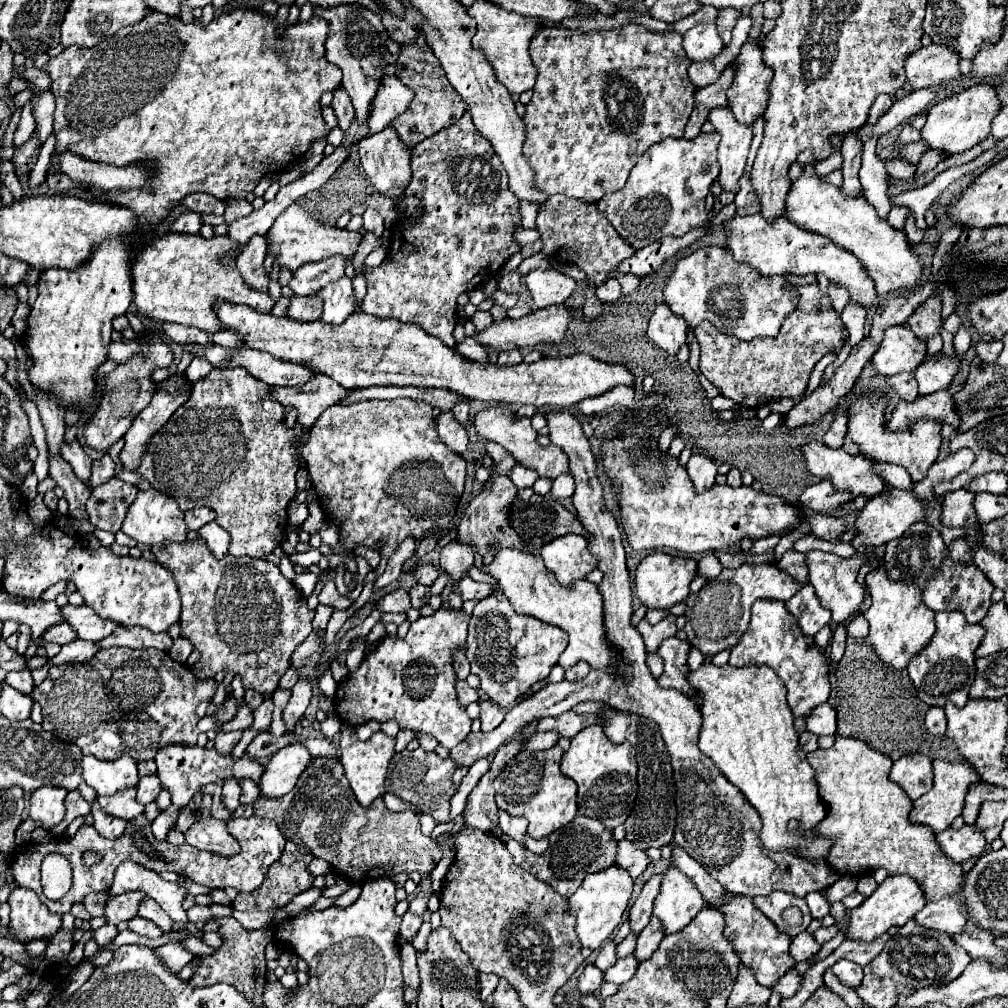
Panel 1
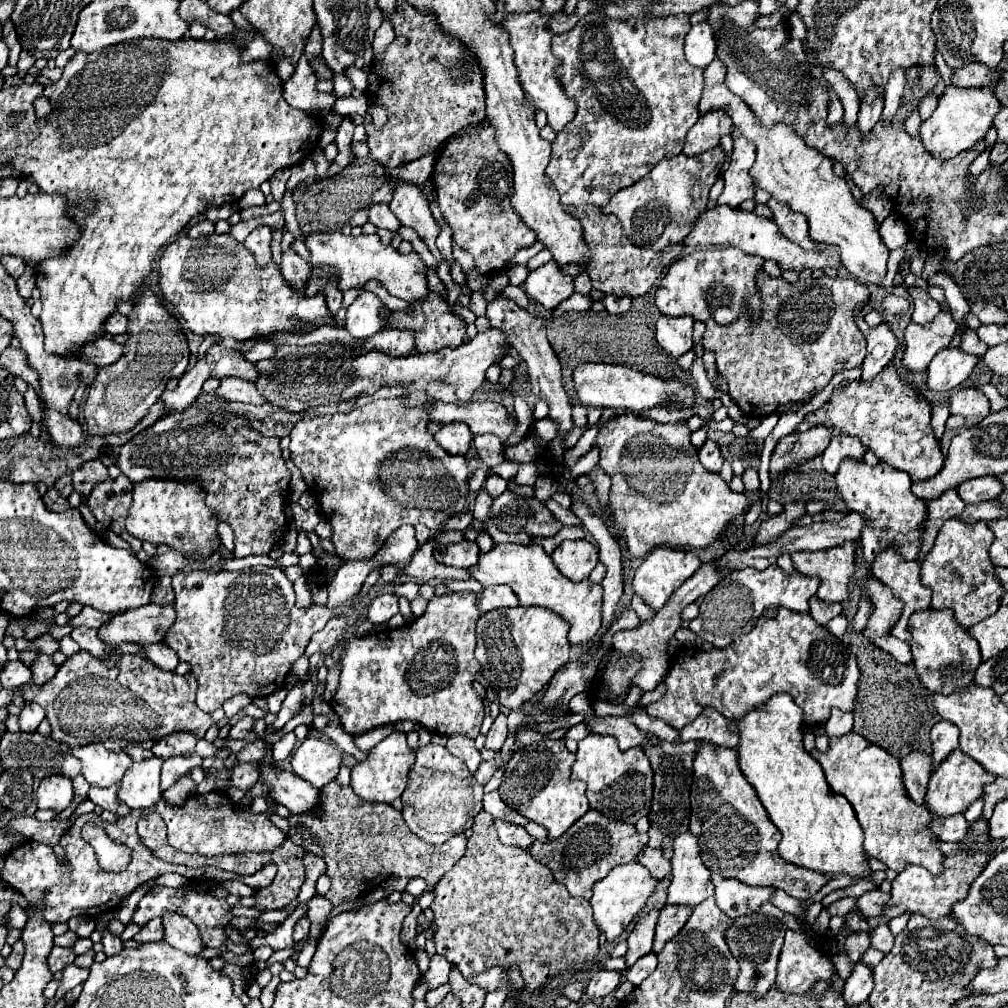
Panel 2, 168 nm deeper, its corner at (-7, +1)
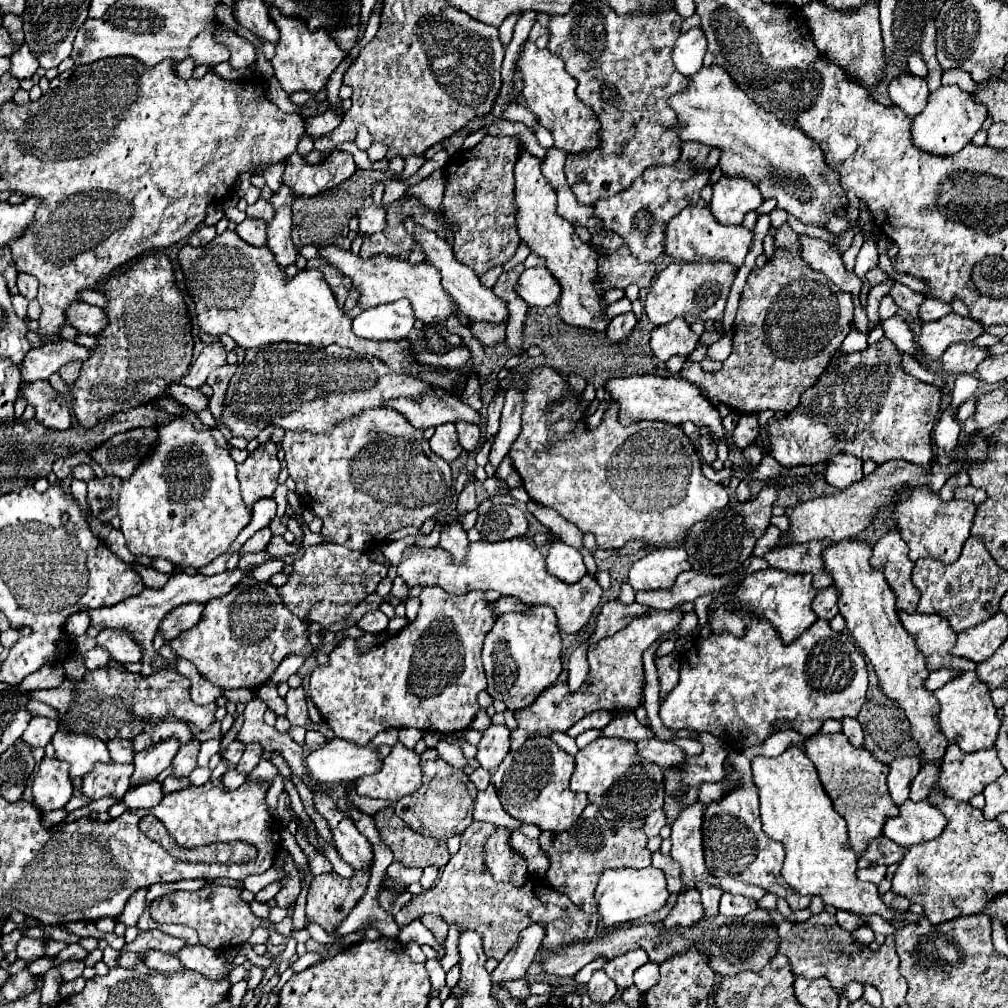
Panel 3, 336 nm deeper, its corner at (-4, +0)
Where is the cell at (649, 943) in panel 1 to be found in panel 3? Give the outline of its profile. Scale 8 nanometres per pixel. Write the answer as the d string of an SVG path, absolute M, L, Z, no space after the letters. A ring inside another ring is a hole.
M680 892L674 908L670 914L662 920L664 928L686 928L696 924L702 918L702 908L700 908L700 892Z

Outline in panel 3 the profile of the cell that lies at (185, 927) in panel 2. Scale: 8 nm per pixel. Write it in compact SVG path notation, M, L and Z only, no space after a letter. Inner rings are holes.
M188 944L176 956L180 958L180 962L186 968L204 972L204 976L226 976L228 974L224 954L216 952L216 950L210 950L202 944L196 944L196 946Z

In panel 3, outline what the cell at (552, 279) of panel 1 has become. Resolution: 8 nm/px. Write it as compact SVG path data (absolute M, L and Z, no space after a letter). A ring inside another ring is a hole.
M544 266L528 268L522 272L516 292L528 306L550 306L560 298L560 284Z

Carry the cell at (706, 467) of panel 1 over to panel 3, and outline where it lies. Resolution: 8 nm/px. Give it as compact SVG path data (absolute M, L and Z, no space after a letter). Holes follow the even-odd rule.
M708 436L700 438L700 450L702 450L702 458L704 458L706 464L712 464L718 458L718 454L716 454L716 442L710 440Z

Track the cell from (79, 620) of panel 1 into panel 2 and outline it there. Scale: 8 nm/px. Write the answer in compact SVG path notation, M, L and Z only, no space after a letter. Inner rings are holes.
M149 603L147 607L115 615L109 623L105 623L99 629L99 637L109 645L121 643L151 645L161 643L173 623L175 623L173 605Z

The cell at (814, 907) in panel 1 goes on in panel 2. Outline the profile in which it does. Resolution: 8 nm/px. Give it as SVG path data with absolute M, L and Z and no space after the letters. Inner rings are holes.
M841 899L841 901L833 903L831 907L827 907L827 911L829 911L831 915L841 915L841 917L849 915L851 911L861 913L861 911L859 911L859 907L857 907L857 899Z

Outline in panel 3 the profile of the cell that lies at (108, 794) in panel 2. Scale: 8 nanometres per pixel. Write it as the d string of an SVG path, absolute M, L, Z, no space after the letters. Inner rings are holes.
M100 764L92 776L84 776L82 780L82 792L90 800L100 800L100 798L116 798L122 800L124 794L128 792L128 776L132 774L132 764Z

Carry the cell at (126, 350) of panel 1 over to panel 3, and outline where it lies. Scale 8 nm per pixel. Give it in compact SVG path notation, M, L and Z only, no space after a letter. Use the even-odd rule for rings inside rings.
M60 340L60 342L52 342L52 344L42 344L40 348L34 348L34 350L30 350L26 354L26 358L22 362L22 380L28 380L28 382L32 382L32 380L48 380L64 364L70 364L70 362L76 362L76 360L84 362L84 360L90 358L90 354L92 354L90 348L80 346L80 344L72 342L72 340Z

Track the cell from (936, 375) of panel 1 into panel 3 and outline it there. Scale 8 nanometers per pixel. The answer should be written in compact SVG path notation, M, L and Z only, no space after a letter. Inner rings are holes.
M970 342L952 344L942 356L942 370L946 374L962 374L976 372L978 364L988 356L986 348L976 348Z

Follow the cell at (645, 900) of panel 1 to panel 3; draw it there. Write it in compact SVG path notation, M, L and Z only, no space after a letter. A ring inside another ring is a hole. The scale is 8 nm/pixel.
M636 948L636 950L626 952L620 958L610 960L604 966L604 972L618 984L618 990L624 990L624 988L628 988L632 984L634 970L640 968L642 964L646 964L646 962L648 962L648 954L644 952L644 948Z

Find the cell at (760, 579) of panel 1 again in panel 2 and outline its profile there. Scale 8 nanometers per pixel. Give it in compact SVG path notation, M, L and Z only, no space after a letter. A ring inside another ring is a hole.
M777 565L767 567L765 571L759 569L743 569L733 571L723 577L703 599L701 613L697 619L689 623L689 629L699 635L701 639L713 643L715 647L727 647L733 643L735 637L749 633L757 619L765 613L775 613L779 607L785 607L795 613L809 611L809 599L817 593L821 579L807 577L801 573L785 573Z

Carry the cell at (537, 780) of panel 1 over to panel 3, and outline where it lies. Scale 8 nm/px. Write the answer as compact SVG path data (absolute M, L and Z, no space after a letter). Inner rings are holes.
M536 736L526 740L518 752L510 752L502 760L492 776L492 782L504 810L508 810L516 820L536 824L540 830L566 832L588 806L588 798L572 792L568 786L572 772L574 758L566 750L558 748L550 738Z

